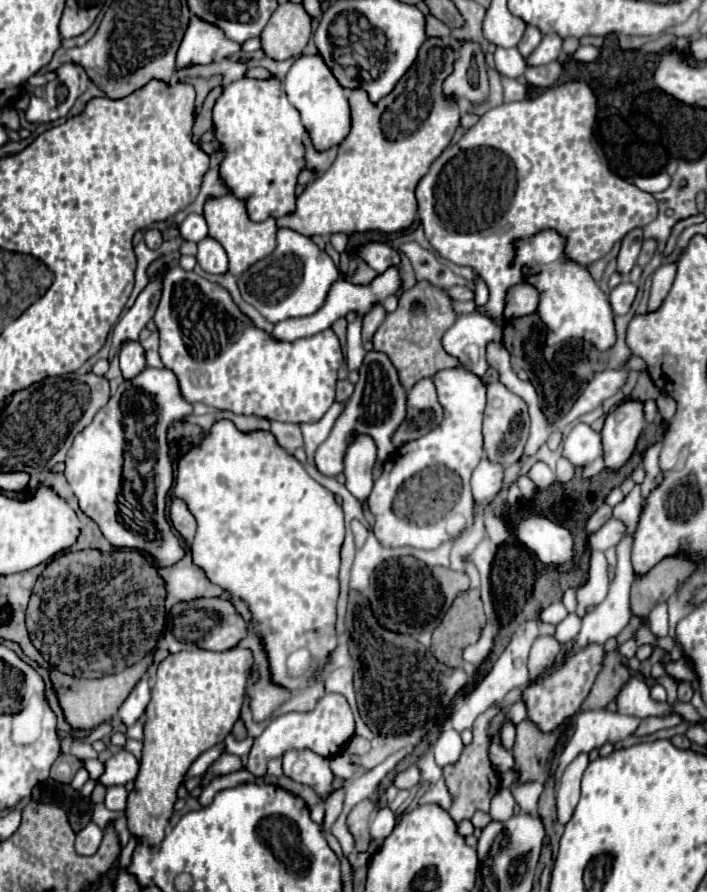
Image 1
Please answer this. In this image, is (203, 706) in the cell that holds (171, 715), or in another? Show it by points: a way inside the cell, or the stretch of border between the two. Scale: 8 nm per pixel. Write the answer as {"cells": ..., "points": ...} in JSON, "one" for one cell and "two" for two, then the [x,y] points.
{"cells":"one","points":[[172,719]]}

